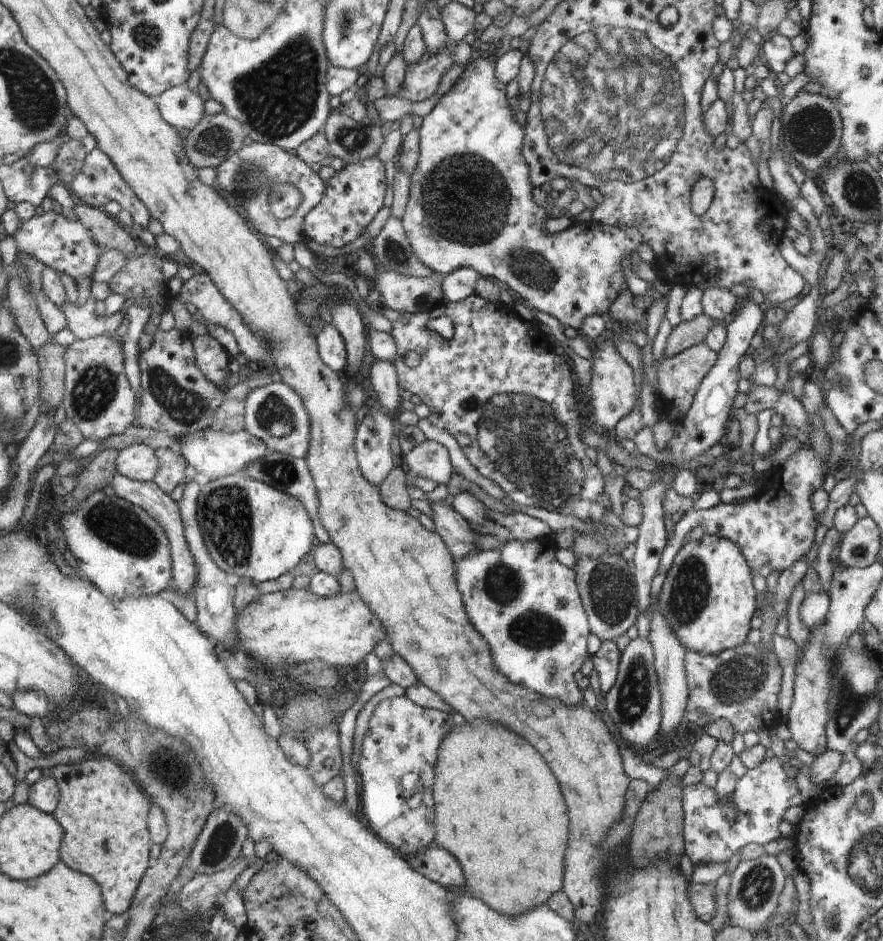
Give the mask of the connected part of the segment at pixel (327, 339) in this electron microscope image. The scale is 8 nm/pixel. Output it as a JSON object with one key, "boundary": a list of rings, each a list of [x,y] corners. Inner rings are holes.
{"boundary":[[[326,324],[315,339],[322,362],[334,372],[344,372],[347,365],[347,350],[338,329],[332,324]]]}

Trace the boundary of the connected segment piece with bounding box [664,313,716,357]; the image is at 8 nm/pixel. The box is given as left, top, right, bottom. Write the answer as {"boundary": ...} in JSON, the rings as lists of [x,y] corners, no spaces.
{"boundary":[[[701,313],[692,320],[682,321],[673,327],[667,340],[664,356],[676,356],[684,350],[702,343],[715,322],[716,320],[706,313]]]}

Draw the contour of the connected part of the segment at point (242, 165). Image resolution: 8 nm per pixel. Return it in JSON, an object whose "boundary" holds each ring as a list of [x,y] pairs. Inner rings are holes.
{"boundary":[[[253,141],[231,154],[217,166],[215,187],[235,206],[244,208],[248,224],[264,236],[276,236],[282,242],[294,244],[304,241],[303,220],[320,201],[325,189],[324,181],[295,152],[285,151],[278,145]],[[271,185],[294,185],[302,195],[296,212],[289,219],[277,219],[270,208],[266,208],[271,194]]]}

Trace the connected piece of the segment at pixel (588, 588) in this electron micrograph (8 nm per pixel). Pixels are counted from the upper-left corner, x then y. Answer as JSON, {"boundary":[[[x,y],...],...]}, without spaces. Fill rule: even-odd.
{"boundary":[[[600,555],[576,558],[572,569],[589,622],[589,629],[602,642],[616,641],[637,621],[639,596],[634,584],[635,566],[623,556]]]}

